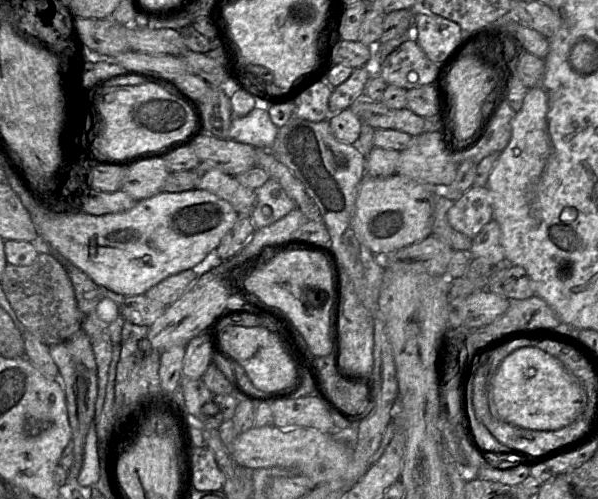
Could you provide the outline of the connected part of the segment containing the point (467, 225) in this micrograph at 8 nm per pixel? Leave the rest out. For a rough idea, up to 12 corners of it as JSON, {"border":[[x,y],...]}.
{"border":[[470,187],[447,212],[473,239],[493,219],[488,188]]}

